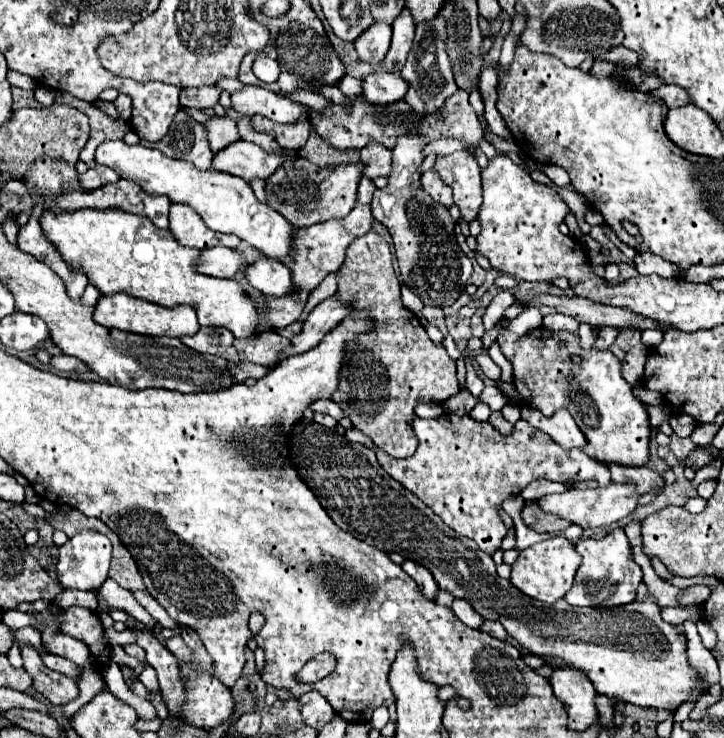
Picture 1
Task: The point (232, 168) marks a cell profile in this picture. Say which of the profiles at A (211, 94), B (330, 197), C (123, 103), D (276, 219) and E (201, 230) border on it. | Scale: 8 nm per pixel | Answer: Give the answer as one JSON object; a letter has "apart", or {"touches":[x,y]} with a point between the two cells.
{"A":"apart","B":{"touches":[272,172]},"C":"apart","D":{"touches":[230,174]},"E":"apart"}

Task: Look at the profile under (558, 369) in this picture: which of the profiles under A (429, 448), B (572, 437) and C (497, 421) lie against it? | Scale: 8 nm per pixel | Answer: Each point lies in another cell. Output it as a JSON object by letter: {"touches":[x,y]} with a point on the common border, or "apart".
{"A":{"touches":[593,458]},"B":{"touches":[555,413]},"C":"apart"}

